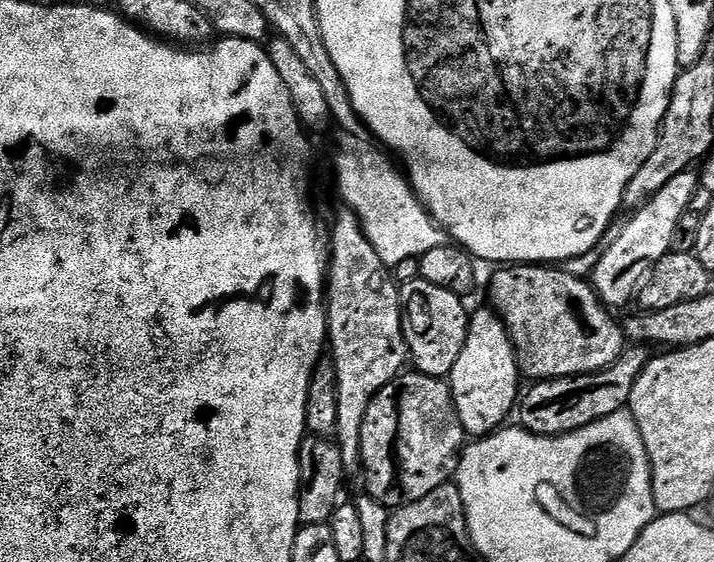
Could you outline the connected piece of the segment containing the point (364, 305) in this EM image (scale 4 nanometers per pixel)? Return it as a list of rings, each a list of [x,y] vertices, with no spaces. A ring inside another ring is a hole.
[[[347,206],[341,207],[341,212],[332,220],[332,228],[330,224],[327,347],[338,374],[338,426],[334,439],[342,450],[342,466],[348,478],[359,477],[362,472],[362,422],[374,394],[401,375],[410,360],[402,330],[400,284],[392,276],[395,276],[393,269],[378,258],[358,217]]]

